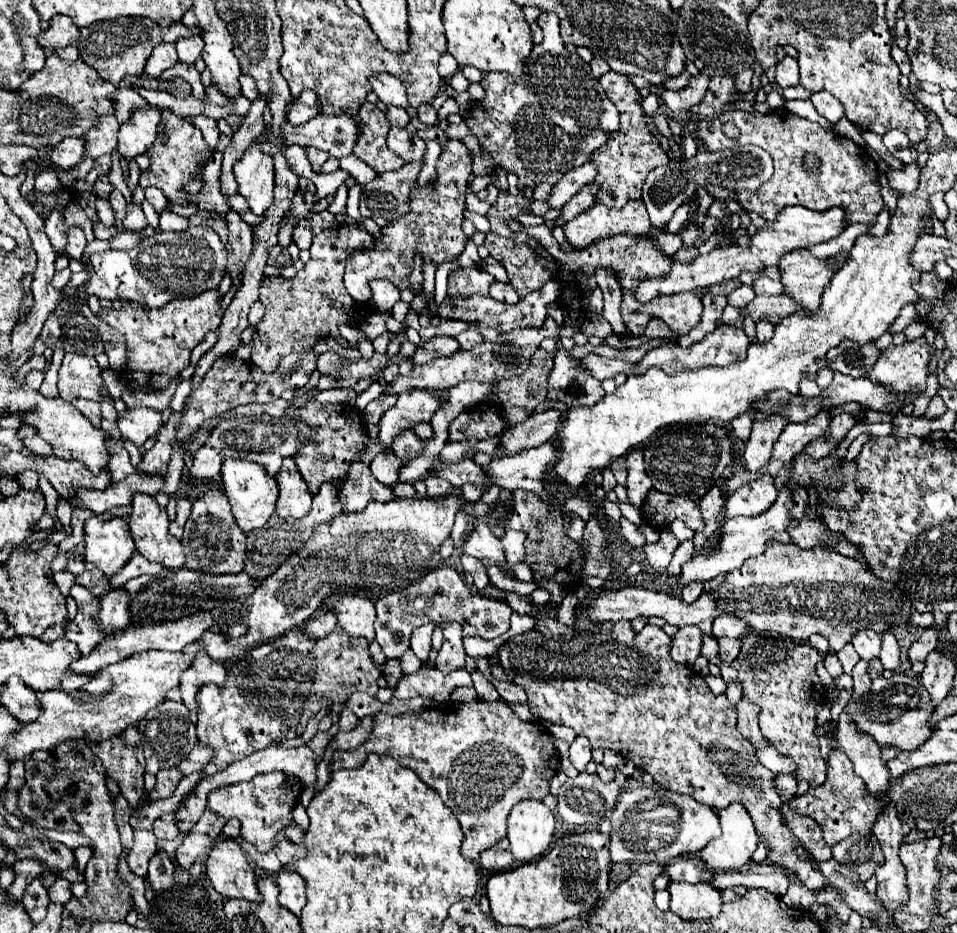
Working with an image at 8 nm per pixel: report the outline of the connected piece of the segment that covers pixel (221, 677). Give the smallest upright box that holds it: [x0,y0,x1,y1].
[179,651,227,713]

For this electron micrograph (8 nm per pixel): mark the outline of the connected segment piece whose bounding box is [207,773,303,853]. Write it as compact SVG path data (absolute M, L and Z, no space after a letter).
M261 773L249 781L219 787L219 789L211 791L207 797L207 809L211 809L215 815L219 815L223 819L237 817L241 823L241 837L247 843L255 845L255 849L259 853L267 853L277 843L275 841L277 831L291 823L291 809L295 807L295 801L297 801L301 789L303 789L303 785L293 775Z

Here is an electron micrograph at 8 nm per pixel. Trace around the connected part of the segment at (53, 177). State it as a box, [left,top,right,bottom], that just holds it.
[35,165,59,193]

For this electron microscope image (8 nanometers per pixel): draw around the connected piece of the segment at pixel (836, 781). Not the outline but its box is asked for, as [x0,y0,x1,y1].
[789,749,883,847]

